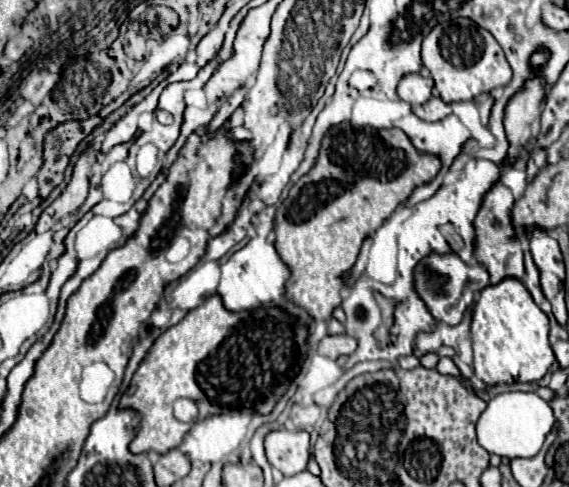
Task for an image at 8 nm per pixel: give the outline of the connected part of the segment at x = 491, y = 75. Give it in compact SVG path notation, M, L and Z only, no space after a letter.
M457 18L447 24L437 24L423 40L421 48L423 66L431 72L435 88L443 102L469 102L483 92L491 92L497 86L507 86L511 80L511 68L505 54L491 32L479 28L469 18Z

